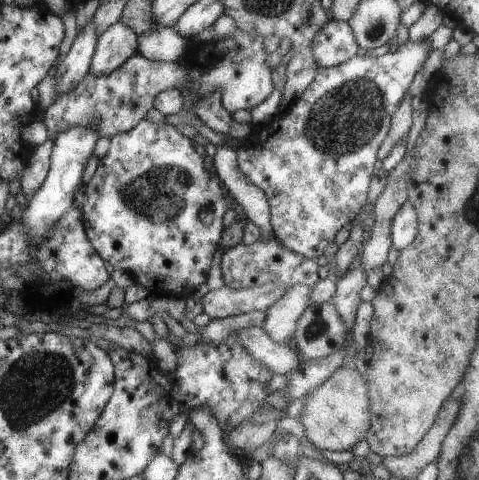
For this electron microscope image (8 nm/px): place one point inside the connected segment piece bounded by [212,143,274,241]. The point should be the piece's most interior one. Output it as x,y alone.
253,201

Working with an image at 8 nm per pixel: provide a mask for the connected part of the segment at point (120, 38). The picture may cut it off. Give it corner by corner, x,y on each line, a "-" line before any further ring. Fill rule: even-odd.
114,22
101,34
98,34
87,73
106,75
117,68
126,58
135,54
137,48
138,35
123,23

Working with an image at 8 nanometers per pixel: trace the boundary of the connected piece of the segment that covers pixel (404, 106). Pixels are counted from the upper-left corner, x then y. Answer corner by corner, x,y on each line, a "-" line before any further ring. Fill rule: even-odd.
404,96
392,112
388,133
381,141
380,147
377,149
377,159
385,158
391,148
407,135
411,126
411,105
409,96

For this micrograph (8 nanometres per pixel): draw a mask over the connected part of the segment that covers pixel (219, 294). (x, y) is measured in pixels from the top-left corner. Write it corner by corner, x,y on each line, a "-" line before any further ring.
263,283
249,288
232,289
223,285
211,289
201,298
202,312
212,318
225,318
251,310
265,311
286,291
273,283

